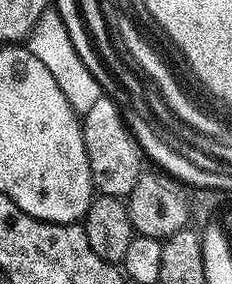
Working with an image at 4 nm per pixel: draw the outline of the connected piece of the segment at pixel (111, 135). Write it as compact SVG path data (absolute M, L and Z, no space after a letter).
M102 97L82 117L82 137L86 145L86 157L90 161L93 188L101 195L112 195L124 199L134 189L140 172L145 170L146 159L132 135L132 130L124 124L124 116L115 102Z

